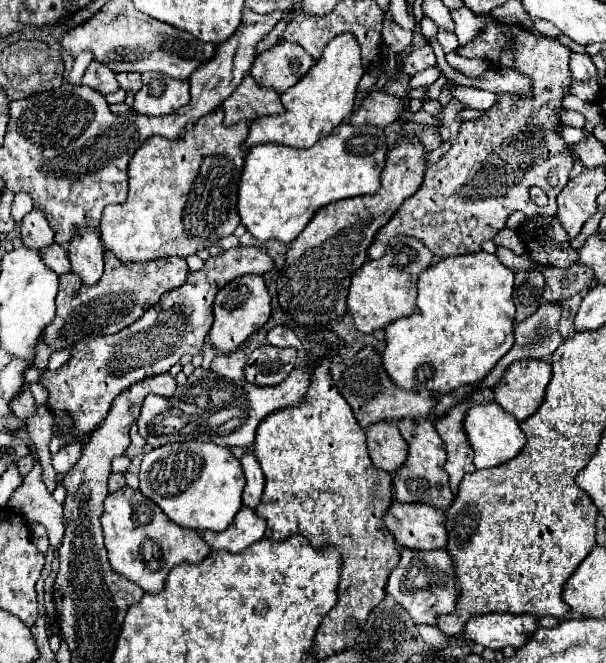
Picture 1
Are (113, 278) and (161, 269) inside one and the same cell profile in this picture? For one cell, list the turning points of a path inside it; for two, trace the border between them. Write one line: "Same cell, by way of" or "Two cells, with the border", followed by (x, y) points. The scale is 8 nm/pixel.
Same cell, by way of (139, 286)

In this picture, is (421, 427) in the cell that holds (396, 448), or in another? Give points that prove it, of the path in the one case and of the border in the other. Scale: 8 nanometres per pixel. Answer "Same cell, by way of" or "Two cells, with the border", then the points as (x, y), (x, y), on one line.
Two cells, with the border (392, 476), (396, 475), (397, 469), (400, 469), (408, 459), (409, 450), (408, 443), (401, 435), (396, 422)

